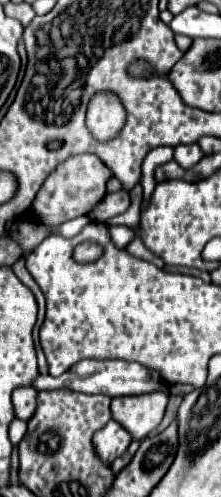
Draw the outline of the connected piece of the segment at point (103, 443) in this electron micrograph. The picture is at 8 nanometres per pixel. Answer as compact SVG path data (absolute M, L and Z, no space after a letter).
M110 420L92 438L94 452L102 460L102 464L112 464L118 456L126 452L130 442L132 442L132 436L116 420Z

